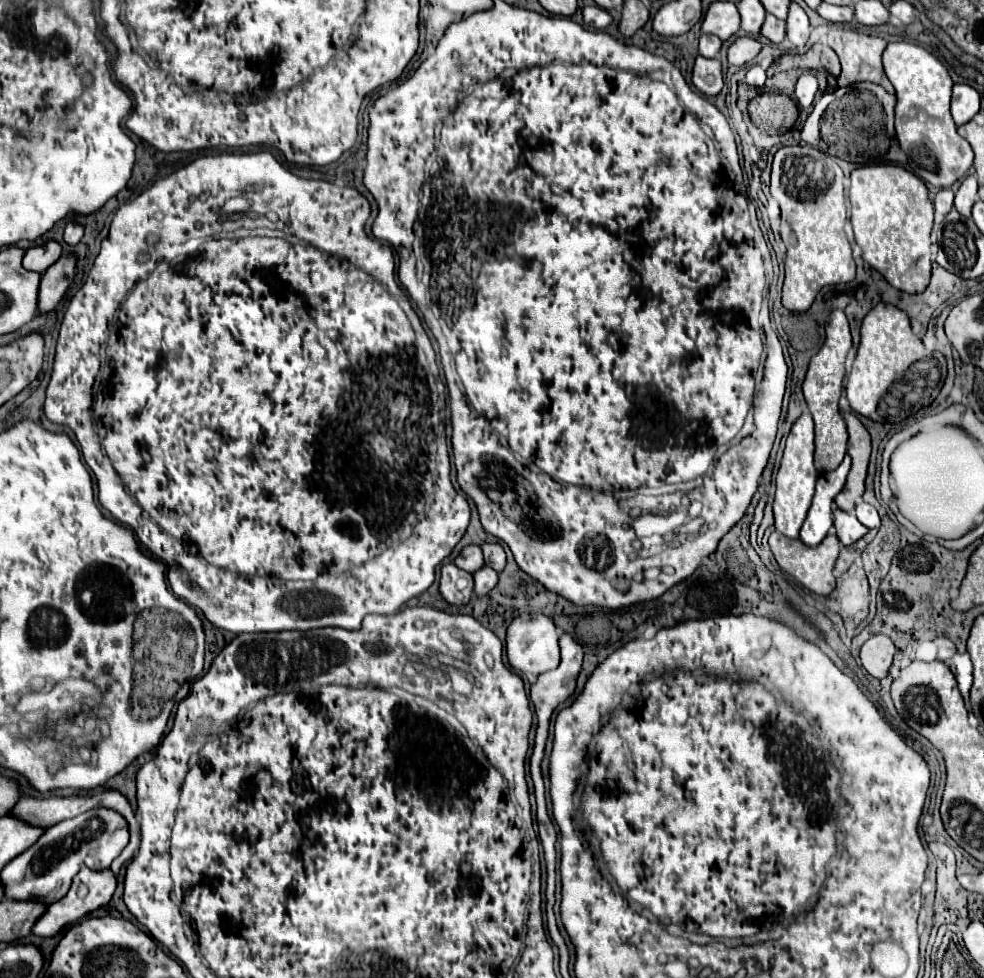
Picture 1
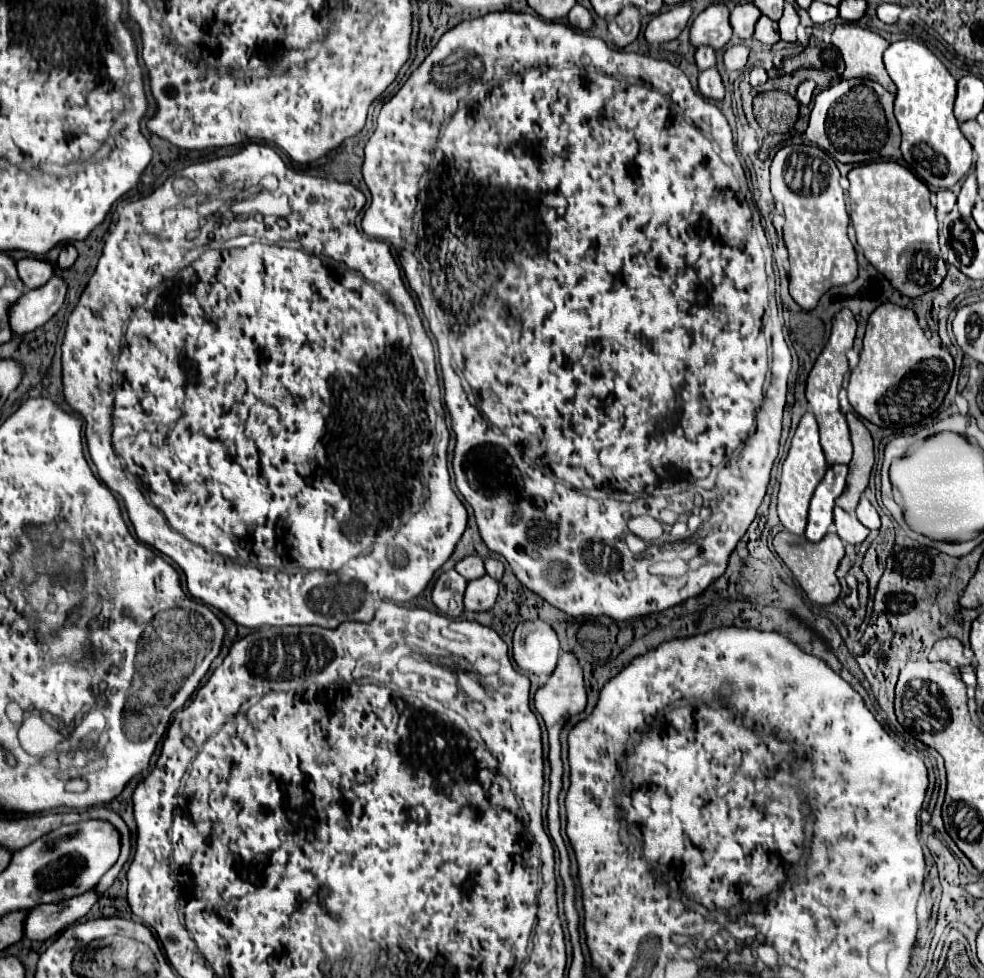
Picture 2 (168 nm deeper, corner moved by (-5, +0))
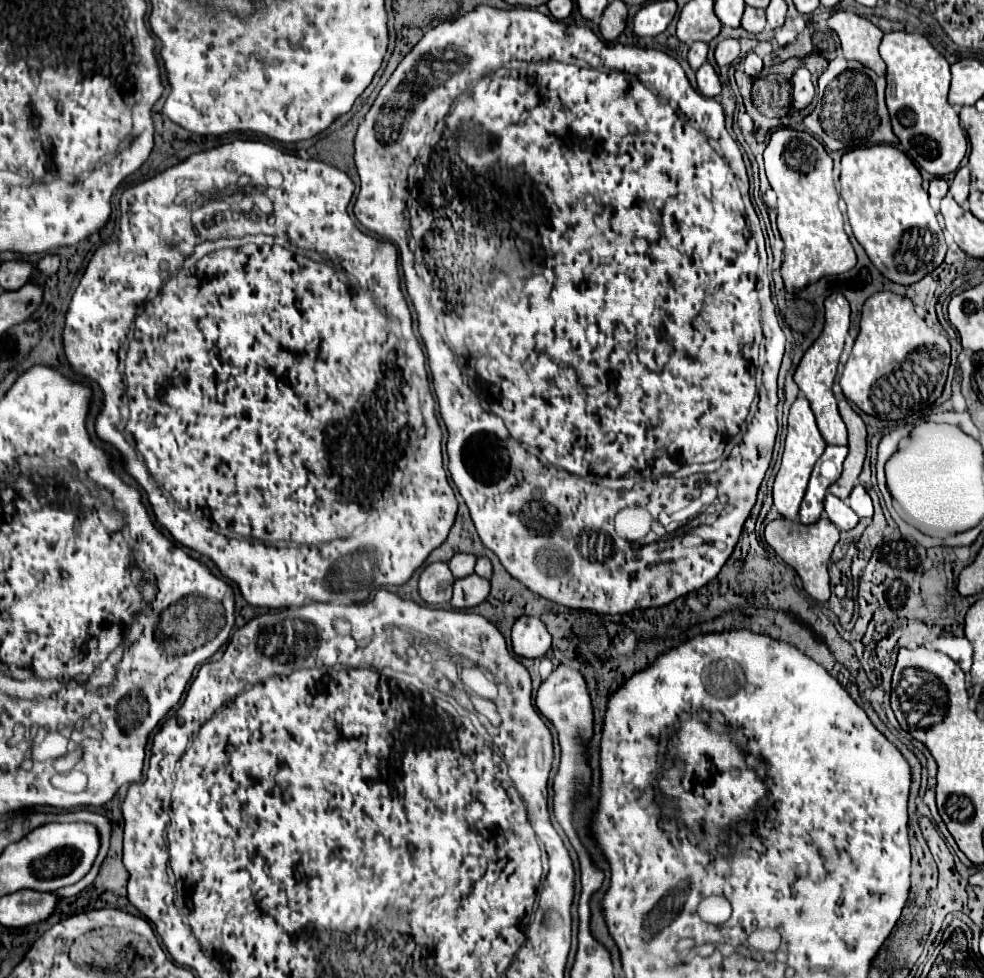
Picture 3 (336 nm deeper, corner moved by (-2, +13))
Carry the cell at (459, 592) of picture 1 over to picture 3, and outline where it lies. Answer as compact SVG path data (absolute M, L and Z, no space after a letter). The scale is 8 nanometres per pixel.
M445 562L429 564L419 578L419 594L427 604L447 604L455 578Z

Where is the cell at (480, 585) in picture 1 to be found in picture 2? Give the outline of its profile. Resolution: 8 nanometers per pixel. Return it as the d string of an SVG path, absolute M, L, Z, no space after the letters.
M484 575L470 581L464 593L464 611L488 611L494 607L498 597L498 581Z

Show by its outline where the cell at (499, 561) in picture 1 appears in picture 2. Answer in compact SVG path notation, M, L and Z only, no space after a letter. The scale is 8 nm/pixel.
M486 559L486 573L488 573L492 579L500 581L500 579L502 579L502 573L504 573L504 565L502 565L500 561L496 561L496 559Z

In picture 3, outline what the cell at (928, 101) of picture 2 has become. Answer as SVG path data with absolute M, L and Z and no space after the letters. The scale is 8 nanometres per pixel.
M889 32L879 46L881 58L887 64L887 108L891 114L893 132L901 142L901 150L915 166L933 176L953 174L965 152L967 138L959 126L959 116L947 102L949 92L949 62L921 34Z

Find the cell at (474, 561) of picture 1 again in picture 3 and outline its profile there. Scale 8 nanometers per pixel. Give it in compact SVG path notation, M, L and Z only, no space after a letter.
M455 554L449 560L449 568L453 570L455 578L465 578L465 576L473 574L475 562L477 562L477 558L473 558L473 554Z

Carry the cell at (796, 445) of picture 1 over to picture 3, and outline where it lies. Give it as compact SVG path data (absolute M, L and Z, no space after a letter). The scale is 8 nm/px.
M803 394L797 396L795 404L789 410L789 428L787 428L787 438L785 438L785 450L783 450L783 458L781 458L781 468L775 476L775 484L773 484L773 504L777 508L777 512L787 518L787 520L795 520L799 514L799 506L801 500L805 496L807 490L807 482L811 476L811 470L815 466L815 462L819 460L819 456L823 454L823 450L827 448L825 440L821 438L813 410L807 402L807 398Z

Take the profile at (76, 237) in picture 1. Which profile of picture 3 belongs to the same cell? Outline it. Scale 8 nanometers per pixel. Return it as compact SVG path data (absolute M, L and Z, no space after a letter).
M47 254L37 264L37 270L43 274L55 274L57 268L59 268L59 256L57 254Z

